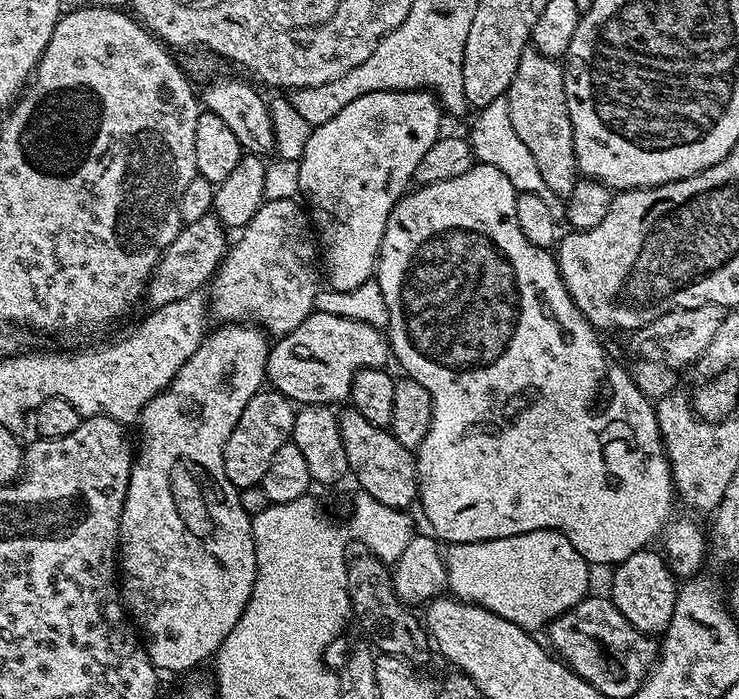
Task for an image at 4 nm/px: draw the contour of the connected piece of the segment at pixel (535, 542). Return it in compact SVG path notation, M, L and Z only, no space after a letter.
M548 528L510 538L454 544L443 553L443 557L444 569L448 572L447 587L455 599L466 600L469 604L480 604L486 610L514 622L519 628L543 629L564 612L569 612L590 592L588 561L582 558L582 554L578 554L578 550L574 550L572 543L563 534L552 532Z

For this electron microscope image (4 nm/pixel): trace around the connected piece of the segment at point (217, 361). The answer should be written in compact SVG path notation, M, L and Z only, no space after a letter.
M225 323L223 326L216 328L205 335L203 342L198 346L198 350L194 350L194 354L190 354L190 358L186 358L186 362L182 366L182 370L178 370L178 374L168 383L168 387L162 389L150 403L140 411L138 421L138 429L140 428L140 444L138 440L138 451L135 453L132 461L132 473L130 474L130 482L126 490L126 502L122 506L122 518L120 519L120 543L118 545L118 576L122 581L122 603L126 609L127 615L134 621L135 627L146 637L146 647L148 656L152 659L153 666L161 673L164 672L188 672L191 668L196 668L204 659L215 657L217 650L222 646L222 642L226 638L226 634L230 634L230 630L234 630L234 626L238 622L238 618L242 618L242 614L246 610L246 602L250 602L250 594L254 590L254 582L256 581L256 547L254 546L254 534L252 533L252 517L246 510L242 510L242 502L240 501L239 491L230 482L230 478L226 478L226 470L224 469L224 447L230 438L230 434L234 430L234 426L238 426L238 418L242 418L242 410L246 410L246 402L250 402L250 398L254 398L256 393L261 391L266 384L266 369L268 366L268 350L270 340L267 335L259 327L251 324L233 324Z

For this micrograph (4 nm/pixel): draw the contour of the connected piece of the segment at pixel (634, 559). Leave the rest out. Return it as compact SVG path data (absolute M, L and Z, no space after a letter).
M645 550L630 554L630 558L626 558L622 563L615 565L612 576L612 592L610 591L610 599L613 606L624 615L624 617L634 625L639 632L647 632L649 634L663 633L670 622L670 614L674 614L674 602L676 601L676 590L678 587L677 577L671 568L668 567L667 559L659 551Z

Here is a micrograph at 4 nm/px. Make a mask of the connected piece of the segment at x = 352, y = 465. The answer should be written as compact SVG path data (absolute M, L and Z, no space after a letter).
M349 407L347 411L348 413L344 417L341 415L338 421L342 444L346 450L348 471L352 476L356 475L356 480L360 483L359 491L370 494L370 498L378 498L378 502L383 502L386 506L411 509L411 504L417 503L420 490L420 478L416 475L416 457L413 449L402 446L402 442L398 442L398 438L394 438L388 428L379 428L366 422L366 418L362 418L362 414L357 408Z

